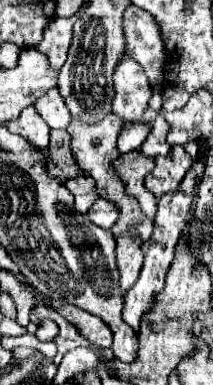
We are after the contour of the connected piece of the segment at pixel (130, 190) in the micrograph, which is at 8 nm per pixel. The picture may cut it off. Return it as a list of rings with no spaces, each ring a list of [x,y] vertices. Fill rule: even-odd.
[[[139,150],[127,152],[123,154],[119,160],[113,162],[115,174],[119,176],[119,180],[125,186],[125,192],[135,198],[141,206],[141,212],[147,218],[155,218],[155,210],[157,210],[157,200],[155,196],[143,186],[143,178],[145,174],[149,174],[153,170],[153,158],[139,154]]]

